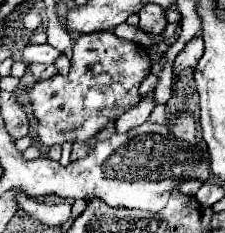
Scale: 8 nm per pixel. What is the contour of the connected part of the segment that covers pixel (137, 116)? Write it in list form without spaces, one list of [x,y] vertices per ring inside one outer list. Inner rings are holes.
[[[152,91],[152,93],[148,93],[146,97],[140,99],[140,105],[138,107],[134,105],[122,117],[118,117],[116,131],[118,133],[124,133],[124,131],[130,131],[136,125],[142,125],[144,121],[148,121],[148,117],[150,117],[150,113],[152,113],[154,107],[156,107],[156,101],[154,101],[154,91]]]

